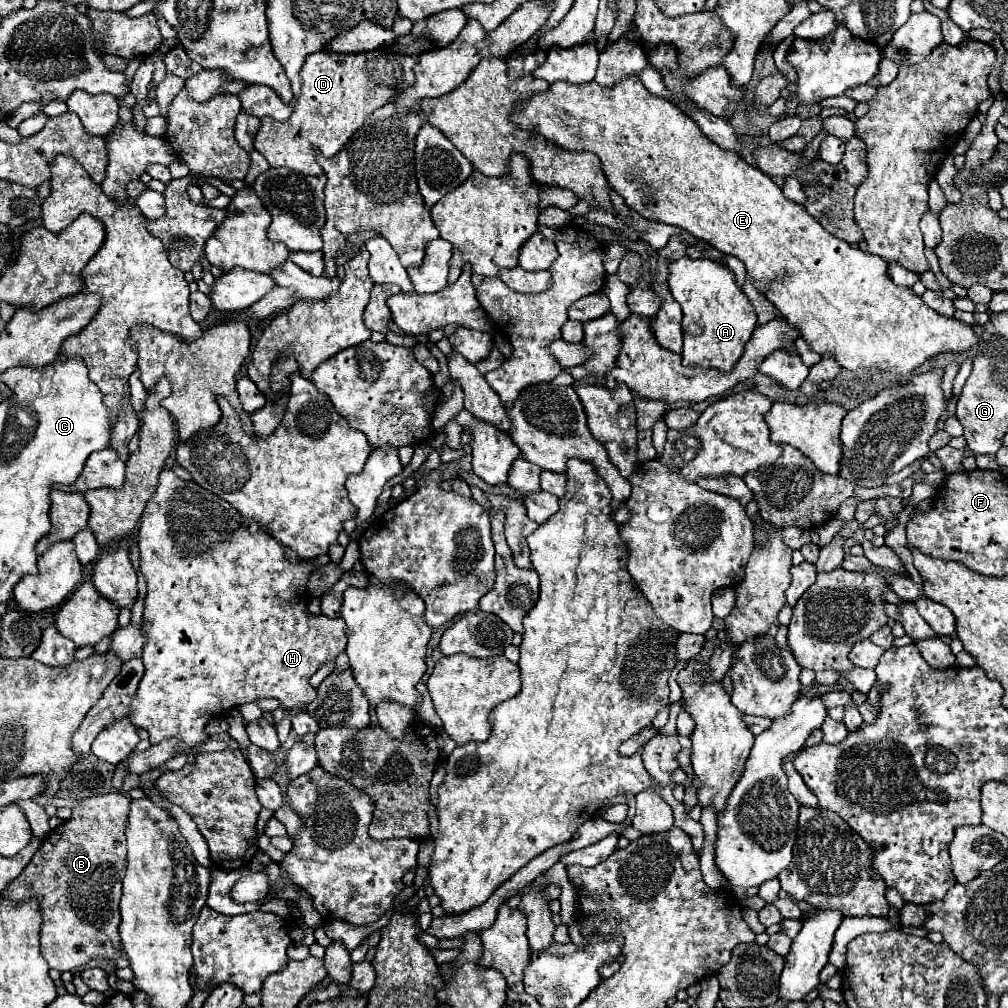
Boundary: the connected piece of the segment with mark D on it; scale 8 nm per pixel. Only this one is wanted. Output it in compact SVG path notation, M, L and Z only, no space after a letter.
M374 49L370 53L358 53L358 55L342 55L342 53L330 53L330 51L320 51L320 53L308 55L302 65L302 71L300 71L302 91L296 99L296 107L294 107L290 119L274 121L270 117L264 117L260 121L260 129L254 137L256 151L266 157L270 167L286 165L304 175L320 175L322 171L320 171L320 165L316 163L314 149L318 149L326 157L336 155L348 143L350 135L354 135L354 131L362 129L364 121L368 119L368 115L372 111L390 103L402 89L406 91L408 87L414 85L414 73L412 73L414 65L416 65L414 57L406 57L406 55L392 53L392 51L380 51L380 49Z

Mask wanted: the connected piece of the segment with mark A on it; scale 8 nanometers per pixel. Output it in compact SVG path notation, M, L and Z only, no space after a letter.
M682 257L670 263L668 285L684 313L682 365L730 373L756 329L756 311L748 297L738 289L734 273L710 259Z

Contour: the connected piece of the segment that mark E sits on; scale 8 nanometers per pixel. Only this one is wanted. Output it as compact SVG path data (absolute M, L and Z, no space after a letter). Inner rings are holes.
M634 75L622 79L616 87L600 87L600 85L594 83L594 81L588 83L588 85L572 85L572 83L558 81L558 83L554 83L548 91L538 93L538 95L532 95L532 99L526 101L526 103L522 103L522 107L518 105L518 109L516 109L516 113L512 115L512 119L514 119L514 123L518 123L522 129L532 129L534 133L540 133L542 137L546 137L548 141L552 141L554 145L558 145L558 147L562 147L562 149L566 149L566 151L588 151L588 153L598 155L600 161L602 161L602 169L604 169L606 177L610 179L612 189L618 191L618 194L624 198L624 201L626 201L630 209L638 211L638 213L644 215L646 219L658 219L658 221L662 221L662 223L676 225L676 227L688 231L690 235L694 235L694 237L698 237L698 239L710 243L710 245L712 245L714 249L718 249L720 253L728 253L728 255L738 257L738 259L746 265L746 273L748 273L748 277L752 279L752 285L766 295L766 299L778 309L780 317L784 317L790 325L794 325L794 327L800 331L800 335L802 335L802 339L808 343L808 347L810 347L814 353L830 355L830 357L836 359L838 365L844 367L844 369L850 369L850 371L856 371L856 373L862 373L862 371L866 371L866 369L878 369L878 371L890 371L890 373L894 373L896 377L902 377L902 375L912 373L916 367L920 367L922 363L934 359L934 357L940 355L940 353L964 353L964 351L968 351L972 345L976 345L976 343L982 341L980 335L974 331L972 325L966 325L966 323L962 323L962 321L958 321L958 319L954 319L954 317L948 319L948 317L942 317L942 315L934 313L934 309L930 309L930 307L922 301L922 297L916 295L910 287L900 287L900 285L896 285L896 283L890 279L890 275L888 275L888 263L886 263L882 257L872 255L872 253L866 253L866 251L862 251L862 249L858 249L858 247L852 247L850 243L846 243L846 241L842 241L842 239L830 235L818 221L812 219L812 215L808 215L808 211L806 211L802 205L798 205L798 203L786 199L786 197L782 195L782 189L780 189L768 175L764 175L758 167L746 163L738 153L726 151L726 149L718 147L716 143L712 143L712 141L698 129L698 125L696 125L692 119L688 119L688 115L686 115L684 111L680 111L674 103L670 103L670 101L666 101L666 99L660 99L660 97L650 95L650 93L644 89L642 81L640 81L638 77L634 77ZM644 195L652 197L654 201L652 201L652 203L644 203Z

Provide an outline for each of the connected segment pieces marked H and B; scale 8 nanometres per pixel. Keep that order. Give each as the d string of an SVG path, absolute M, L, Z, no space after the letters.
M164 469L160 473L156 493L148 501L140 521L142 521L140 529L138 529L138 535L140 535L138 545L142 549L142 553L140 553L140 573L146 577L146 585L148 585L146 599L144 599L144 623L142 623L142 631L144 631L144 637L146 637L142 661L144 661L146 673L144 673L144 677L138 685L138 691L136 691L136 695L130 703L128 719L136 727L148 731L150 743L160 743L164 739L178 739L184 749L198 747L208 739L208 735L204 733L204 727L212 717L222 717L222 715L230 713L232 709L236 709L244 703L250 703L250 701L258 701L258 699L274 697L284 705L284 709L290 709L298 703L312 703L312 699L316 695L316 689L310 687L308 679L324 663L328 663L330 659L336 659L346 649L344 621L334 621L326 615L312 615L312 613L306 611L306 603L308 603L306 583L308 583L310 575L316 571L316 565L312 561L304 561L304 559L298 559L298 563L288 561L282 543L274 541L268 533L262 533L258 523L244 519L230 503L226 503L218 495L202 489L200 485L186 483L186 481L178 479L170 469Z
M120 793L96 795L84 801L80 809L72 811L72 817L58 825L54 831L46 835L40 849L32 857L32 861L24 867L22 875L14 879L2 893L6 899L16 903L36 899L40 903L42 913L42 929L40 929L40 951L46 963L58 971L72 971L76 985L76 995L82 997L86 993L86 985L80 977L82 967L98 955L110 957L118 967L128 967L128 959L120 949L118 925L120 925L120 897L122 897L122 879L126 873L126 819L128 819L130 801Z

